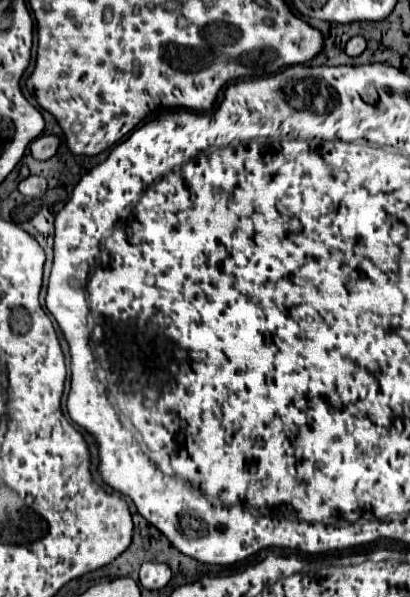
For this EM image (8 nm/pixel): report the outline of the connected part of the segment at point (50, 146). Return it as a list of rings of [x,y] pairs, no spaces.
[[[38,136],[30,146],[30,154],[36,160],[48,160],[56,154],[56,148],[58,148],[56,136]]]

